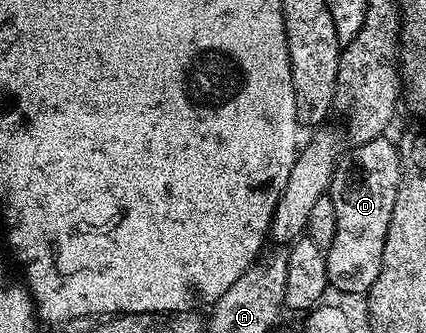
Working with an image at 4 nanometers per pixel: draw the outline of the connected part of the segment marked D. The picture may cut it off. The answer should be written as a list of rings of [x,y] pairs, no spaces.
[[[383,137],[357,144],[353,148],[355,151],[339,162],[334,170],[334,180],[330,182],[328,194],[336,205],[336,237],[332,237],[332,245],[325,248],[328,284],[333,290],[335,287],[346,295],[365,296],[380,273],[384,237],[388,237],[388,221],[392,221],[392,205],[396,205],[396,189],[400,181],[398,149],[388,140],[389,138]]]

